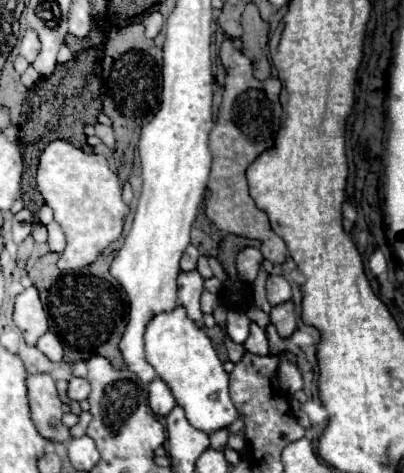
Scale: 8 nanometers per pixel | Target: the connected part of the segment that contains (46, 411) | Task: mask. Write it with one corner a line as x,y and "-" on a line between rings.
28,375
28,397
32,421
44,439
66,443
72,439
70,429
62,423
62,401
50,375

